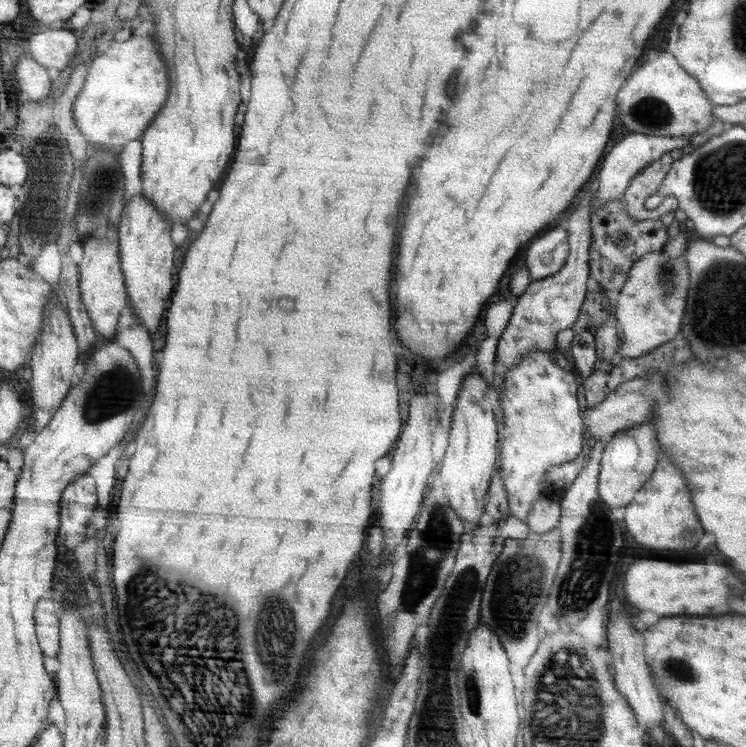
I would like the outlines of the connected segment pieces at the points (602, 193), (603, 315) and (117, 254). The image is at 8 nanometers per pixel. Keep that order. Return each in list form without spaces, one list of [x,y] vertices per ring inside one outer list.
[[[635,132],[635,134],[627,134],[625,138],[621,138],[611,148],[611,152],[605,156],[605,162],[599,172],[599,190],[597,190],[597,198],[593,202],[593,208],[595,210],[605,208],[609,204],[609,200],[621,198],[637,172],[641,172],[647,164],[653,164],[653,160],[661,158],[663,154],[669,154],[673,148],[681,150],[683,146],[689,146],[689,138],[685,138],[685,136],[671,138],[671,136],[649,136],[649,134]]]
[[[595,288],[589,292],[585,304],[583,304],[583,312],[579,316],[579,322],[573,326],[575,334],[581,334],[585,330],[595,330],[607,324],[609,316],[615,316],[615,308],[609,304],[609,294],[601,288]]]
[[[91,236],[87,242],[83,242],[85,256],[79,262],[81,266],[81,290],[83,290],[83,300],[87,302],[87,312],[93,318],[93,326],[99,332],[101,340],[115,340],[119,334],[119,318],[121,310],[129,308],[131,296],[129,296],[129,284],[123,272],[123,262],[121,262],[121,244],[119,238],[117,242],[109,238],[99,238]]]

